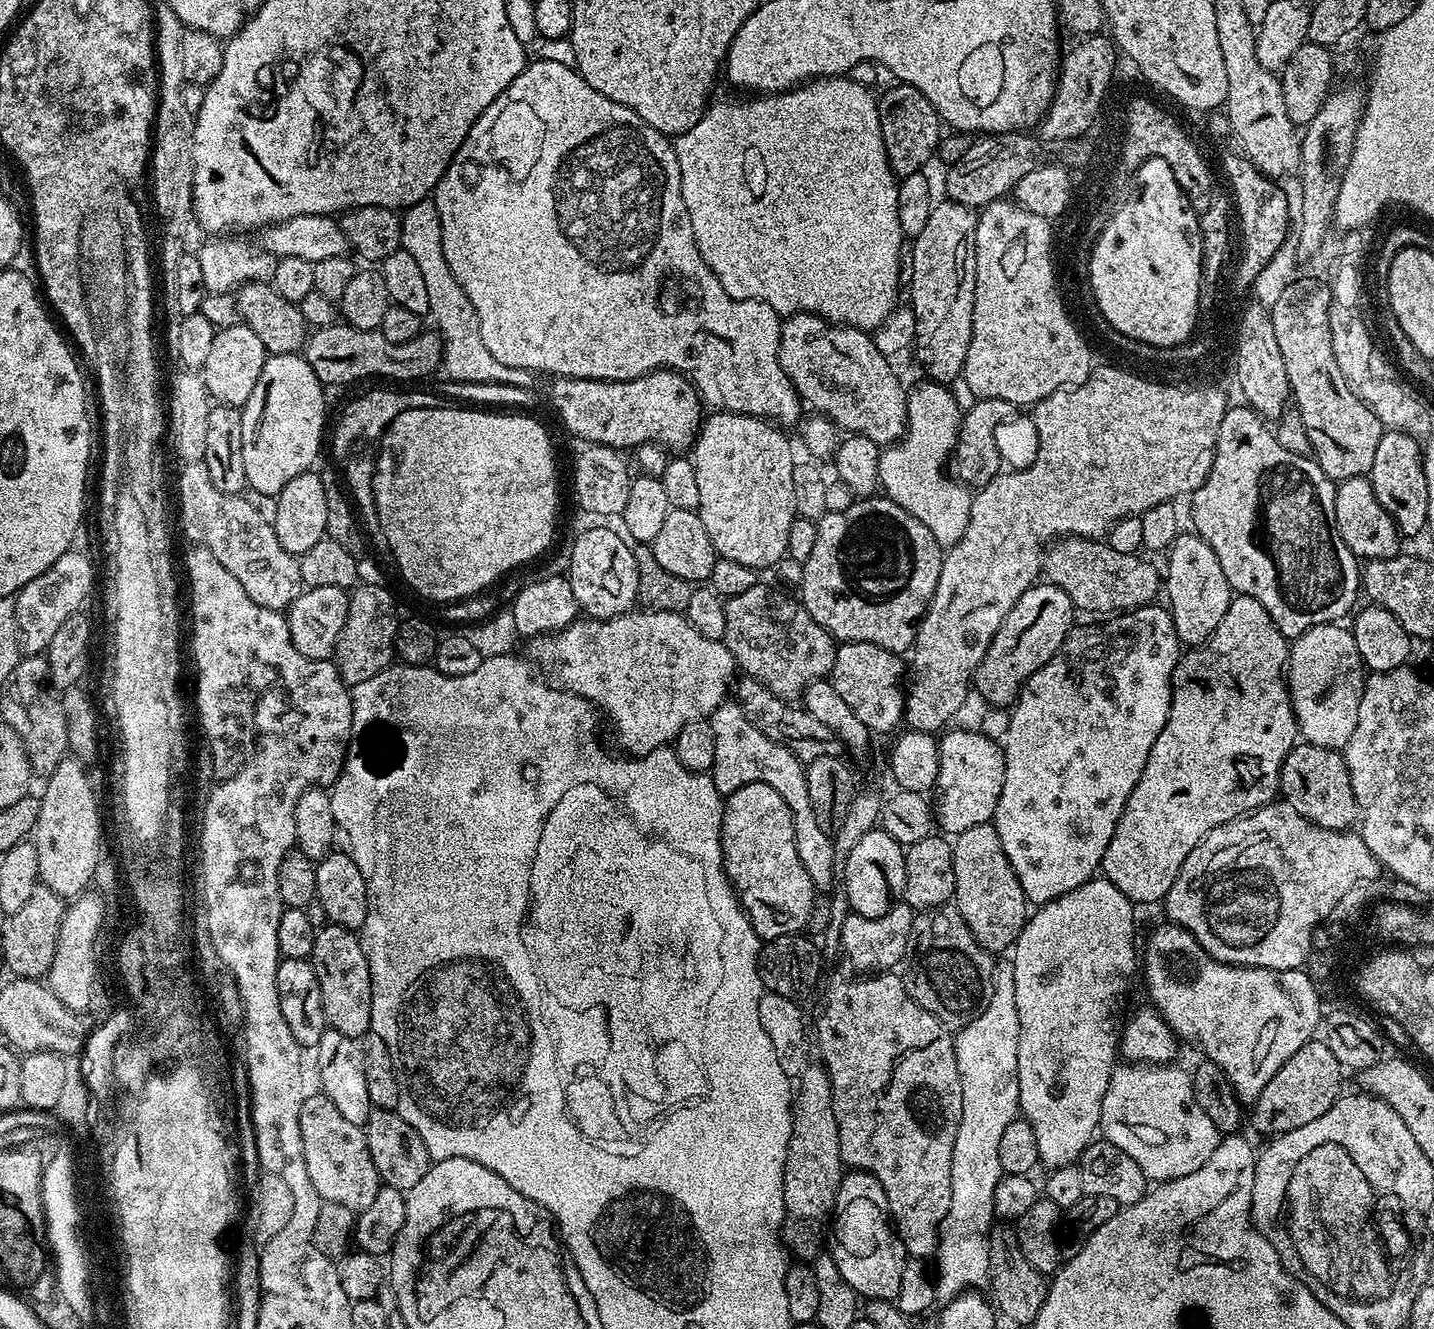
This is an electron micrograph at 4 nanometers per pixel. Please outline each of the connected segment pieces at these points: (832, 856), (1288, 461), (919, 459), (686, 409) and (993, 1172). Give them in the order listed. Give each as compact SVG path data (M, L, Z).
M736 702L719 704L707 719L710 730L714 730L714 762L710 775L720 795L727 798L732 792L750 782L766 782L766 786L774 786L778 794L790 806L796 831L798 858L802 858L802 866L806 866L806 874L810 874L817 893L828 894L838 884L838 860L836 864L836 848L832 845L833 837L822 826L818 826L818 818L814 818L814 806L810 806L810 789L806 784L806 768L797 756L785 744L774 742L756 725L755 719Z
M1229 407L1224 413L1211 457L1212 469L1204 485L1191 493L1191 527L1218 554L1222 574L1226 574L1233 593L1262 602L1280 633L1285 638L1297 638L1319 624L1343 621L1343 616L1357 607L1356 595L1362 592L1362 568L1350 546L1342 542L1342 534L1338 534L1333 480L1315 459L1290 454L1290 450L1278 446L1275 431L1264 425L1265 417L1253 408L1239 407Z
M923 382L916 389L908 392L908 429L903 436L894 444L887 445L879 453L876 461L876 474L879 487L883 495L893 500L902 510L906 510L934 538L941 546L957 544L966 530L966 522L970 522L970 506L972 505L973 493L965 485L957 482L951 475L944 473L944 467L949 467L950 457L956 447L956 439L960 433L960 421L962 409L955 395L945 385L935 382Z
M661 368L659 372L651 372L633 380L586 380L557 376L551 381L548 396L564 423L568 432L573 432L578 439L588 444L605 444L607 448L617 450L635 450L646 443L659 444L661 448L672 454L684 454L695 445L702 427L702 401L695 384L683 372L674 372L670 368Z
M1000 962L996 966L994 994L990 1006L974 1022L955 1033L958 1074L962 1078L962 1118L958 1122L958 1134L954 1142L954 1158L950 1166L950 1210L940 1223L940 1239L936 1245L934 1261L936 1272L934 1283L936 1299L940 1302L953 1300L955 1296L969 1290L980 1290L988 1283L990 1270L990 1250L988 1236L994 1227L995 1188L1002 1173L998 1162L998 1142L1006 1126L1018 1118L1020 1112L1018 1088L1018 1042L1019 1022L1017 1003L1015 1001L1014 970L1011 963Z

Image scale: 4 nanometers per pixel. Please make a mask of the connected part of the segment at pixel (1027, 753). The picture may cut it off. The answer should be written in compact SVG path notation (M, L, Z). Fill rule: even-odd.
M1153 602L1142 608L1135 608L1132 612L1113 615L1105 624L1088 624L1085 628L1080 626L1073 627L1072 631L1068 633L1068 637L1062 642L1062 646L1054 654L1054 658L1050 658L1050 662L1046 662L1046 666L1042 666L1030 677L1023 688L1020 690L1019 696L1016 697L1016 703L1011 705L1010 713L1012 717L1008 720L1008 729L1004 732L1004 740L1002 739L1002 747L1004 750L1004 765L1006 766L1006 774L1002 782L1002 794L998 798L998 806L996 807L996 814L994 823L998 830L998 838L1002 842L1002 850L1006 850L1006 858L1010 858L1010 866L1014 866L1014 874L1018 874L1018 882L1022 882L1022 890L1024 897L1028 899L1029 905L1041 906L1050 903L1051 900L1057 899L1060 895L1068 894L1072 890L1076 890L1084 883L1093 879L1101 871L1104 863L1104 855L1110 846L1110 840L1114 838L1114 830L1118 826L1118 822L1122 818L1122 810L1126 806L1126 802L1130 798L1130 794L1134 790L1134 786L1138 782L1138 778L1142 778L1142 770L1146 766L1146 758L1150 758L1150 750L1154 750L1154 742L1158 742L1158 734L1162 734L1162 730L1168 721L1168 711L1172 705L1172 690L1173 682L1172 676L1176 672L1176 664L1180 661L1182 655L1182 645L1178 634L1174 630L1174 622L1172 621L1172 613L1167 607L1159 608L1159 603Z

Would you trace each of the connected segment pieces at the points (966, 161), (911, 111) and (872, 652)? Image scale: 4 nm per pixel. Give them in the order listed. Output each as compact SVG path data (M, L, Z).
M1027 131L988 134L977 140L980 141L965 150L964 157L949 170L944 180L948 187L947 199L956 204L965 204L973 210L979 210L995 200L1005 199L1016 184L1022 182L1026 174L1030 174L1030 170L1037 168L1036 155L1042 149L1041 141Z
M894 84L878 102L879 125L882 126L883 144L892 172L903 178L921 171L924 164L933 156L940 142L942 121L937 111L930 105L920 90L909 84Z
M849 640L837 647L830 673L832 685L846 701L846 706L858 714L858 722L867 726L869 733L895 733L901 727L906 703L906 664L900 660L903 659L897 653L870 642Z

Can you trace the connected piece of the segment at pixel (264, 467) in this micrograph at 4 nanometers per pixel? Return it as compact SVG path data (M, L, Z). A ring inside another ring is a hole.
M291 352L268 356L262 366L262 374L258 374L258 383L250 398L246 398L244 407L240 409L242 418L242 466L246 466L247 487L260 490L262 494L279 496L282 486L290 482L290 478L298 478L298 474L309 471L312 464L320 456L320 443L325 443L324 419L328 416L328 404L324 401L325 385L314 374L314 370L306 363L303 355Z

